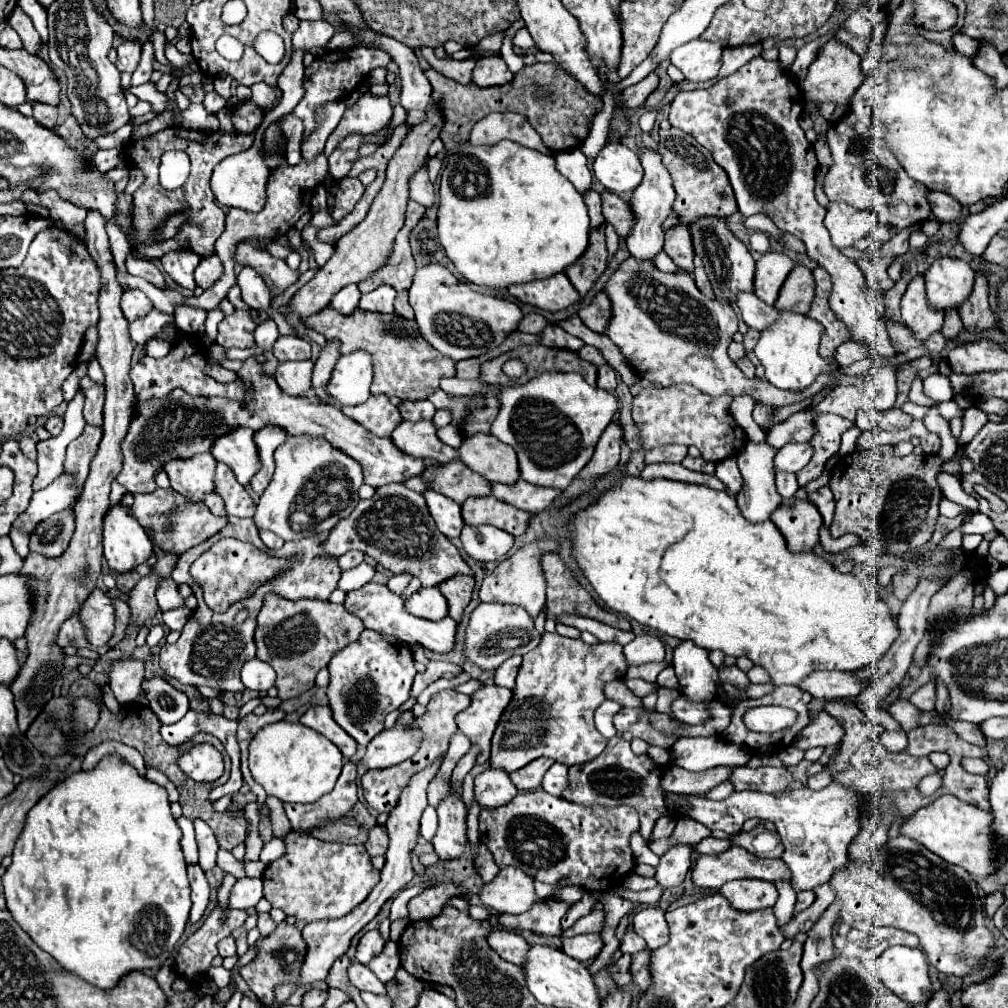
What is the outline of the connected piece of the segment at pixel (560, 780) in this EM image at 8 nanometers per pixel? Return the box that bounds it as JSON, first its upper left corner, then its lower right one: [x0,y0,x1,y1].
[541,763,569,795]

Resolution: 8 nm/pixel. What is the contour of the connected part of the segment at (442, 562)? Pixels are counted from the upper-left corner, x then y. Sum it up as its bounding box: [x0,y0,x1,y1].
[323,483,473,587]

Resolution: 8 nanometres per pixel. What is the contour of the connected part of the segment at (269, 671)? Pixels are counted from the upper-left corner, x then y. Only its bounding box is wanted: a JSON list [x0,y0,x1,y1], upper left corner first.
[241,659,275,691]

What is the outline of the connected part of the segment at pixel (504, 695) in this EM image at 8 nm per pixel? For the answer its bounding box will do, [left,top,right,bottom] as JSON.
[455,685,511,765]

